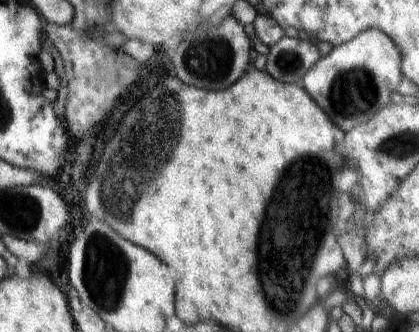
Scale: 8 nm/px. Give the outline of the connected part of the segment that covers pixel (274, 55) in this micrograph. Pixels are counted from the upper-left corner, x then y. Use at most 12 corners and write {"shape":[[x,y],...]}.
{"shape":[[284,36],[269,48],[266,71],[303,87],[321,58],[317,43]]}

